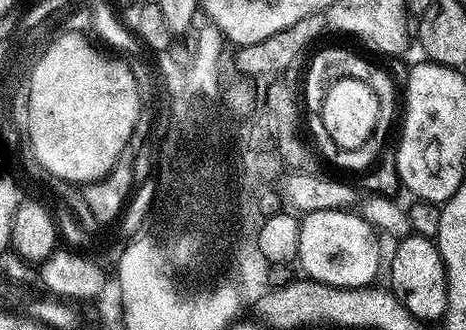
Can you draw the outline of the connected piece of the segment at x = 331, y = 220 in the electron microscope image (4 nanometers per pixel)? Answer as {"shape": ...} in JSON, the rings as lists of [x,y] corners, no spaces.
{"shape":[[[351,210],[310,211],[300,218],[298,266],[309,278],[331,286],[371,286],[380,270],[377,231],[359,213]]]}

